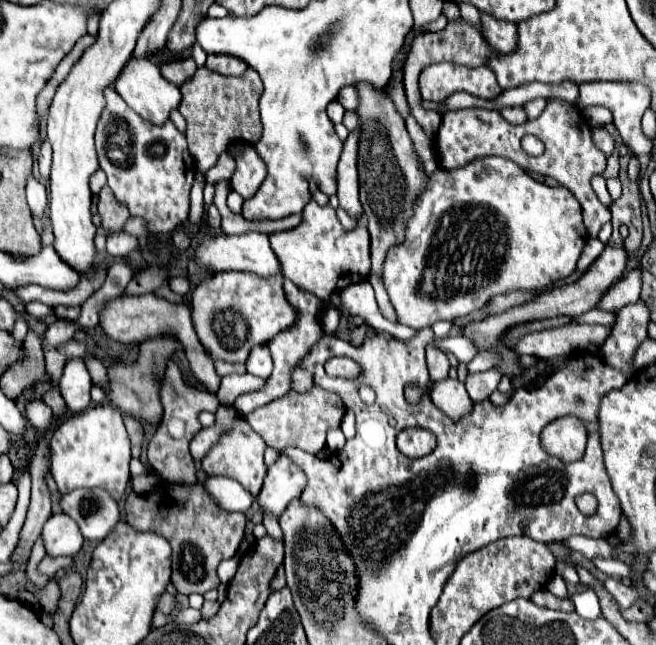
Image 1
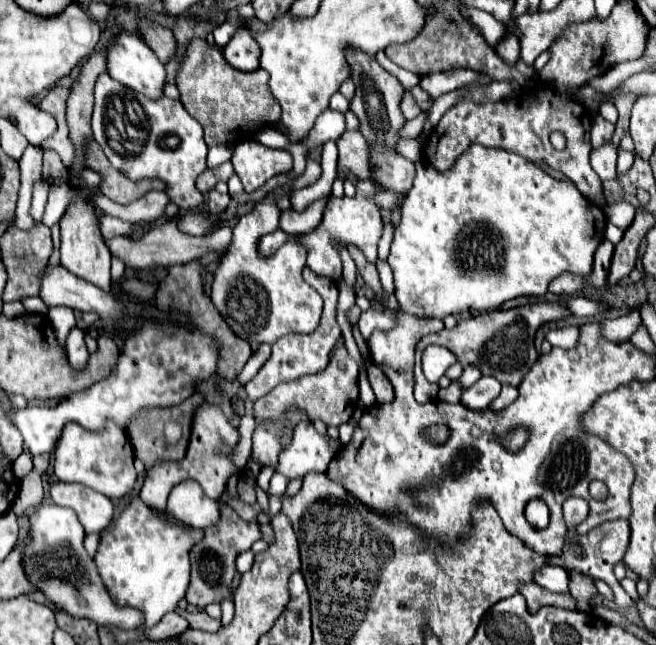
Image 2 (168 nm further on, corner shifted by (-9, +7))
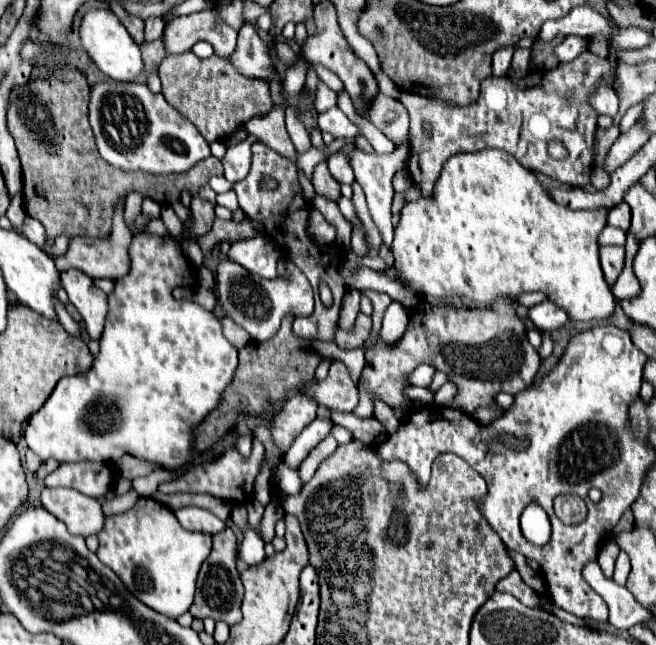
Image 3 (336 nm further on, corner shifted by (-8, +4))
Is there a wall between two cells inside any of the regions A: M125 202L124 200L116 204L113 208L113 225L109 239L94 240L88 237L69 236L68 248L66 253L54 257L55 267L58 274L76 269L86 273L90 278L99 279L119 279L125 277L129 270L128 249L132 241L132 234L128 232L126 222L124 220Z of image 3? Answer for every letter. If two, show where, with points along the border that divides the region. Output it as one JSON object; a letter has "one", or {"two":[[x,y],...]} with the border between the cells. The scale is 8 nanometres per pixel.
{"A":"one"}

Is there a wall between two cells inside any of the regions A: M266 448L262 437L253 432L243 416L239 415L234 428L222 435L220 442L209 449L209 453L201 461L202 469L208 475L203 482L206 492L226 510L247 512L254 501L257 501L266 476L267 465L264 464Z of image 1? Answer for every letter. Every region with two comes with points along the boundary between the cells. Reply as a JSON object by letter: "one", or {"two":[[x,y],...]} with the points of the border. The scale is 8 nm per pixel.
{"A":{"two":[[208,476],[224,475],[234,478],[256,496]]}}

